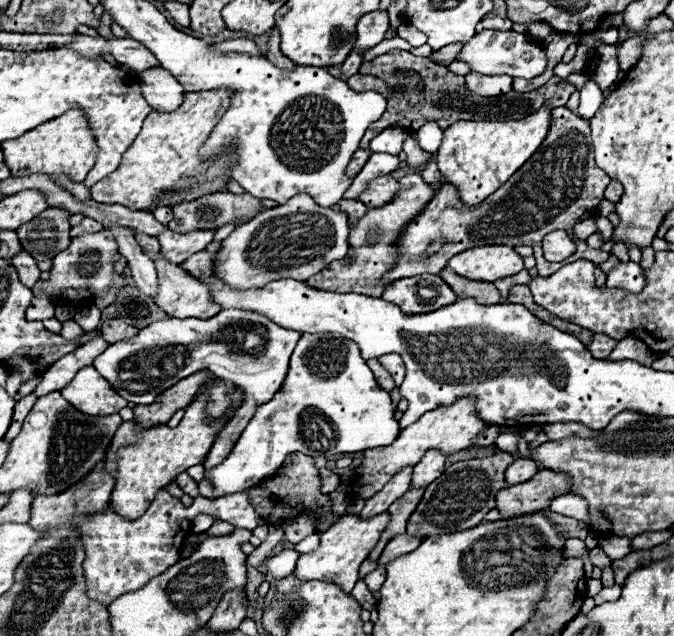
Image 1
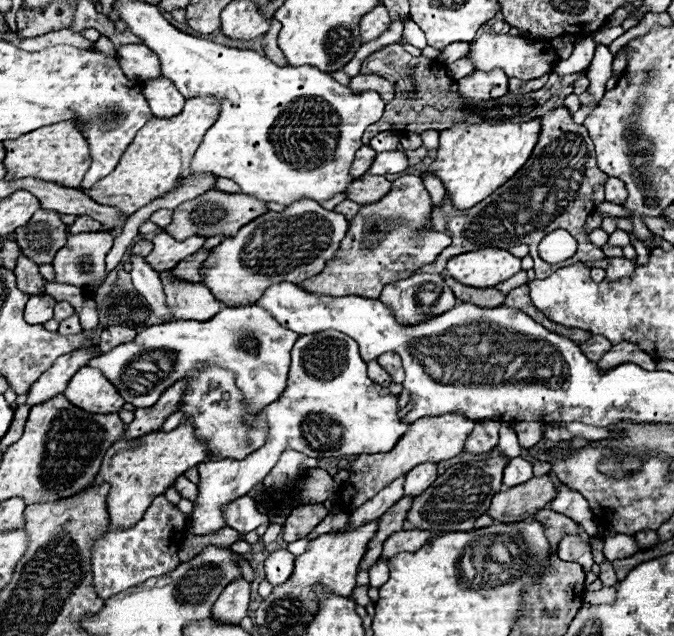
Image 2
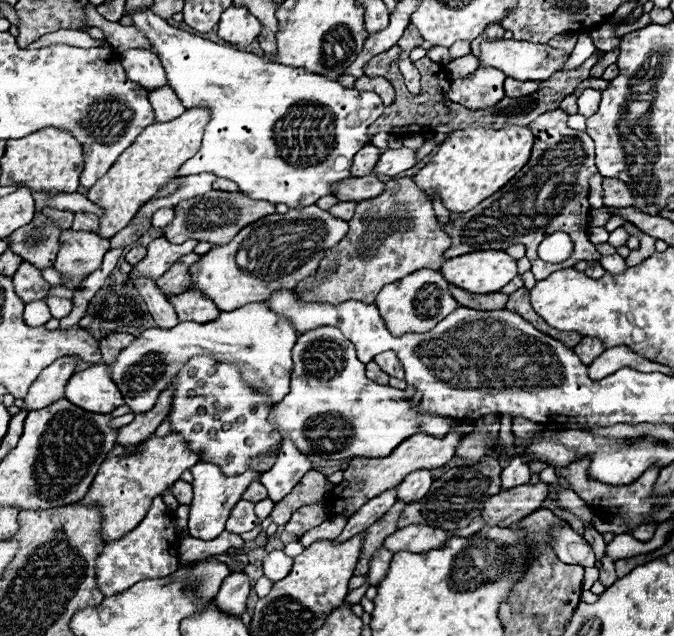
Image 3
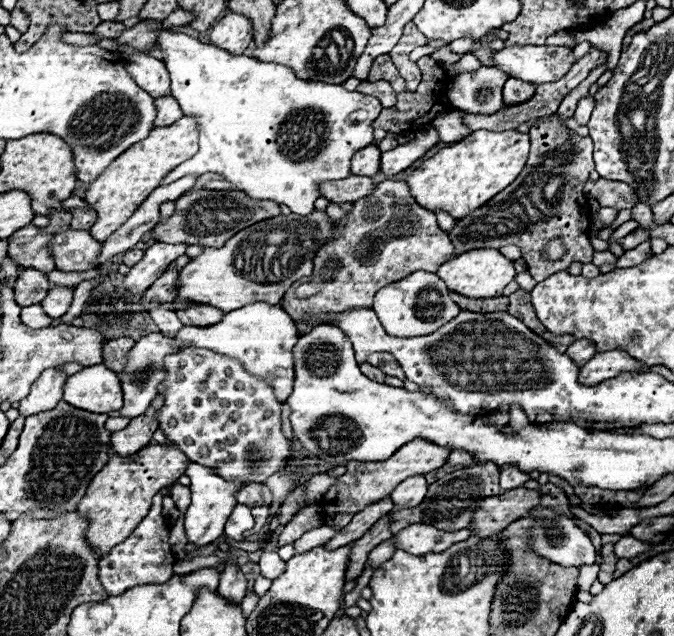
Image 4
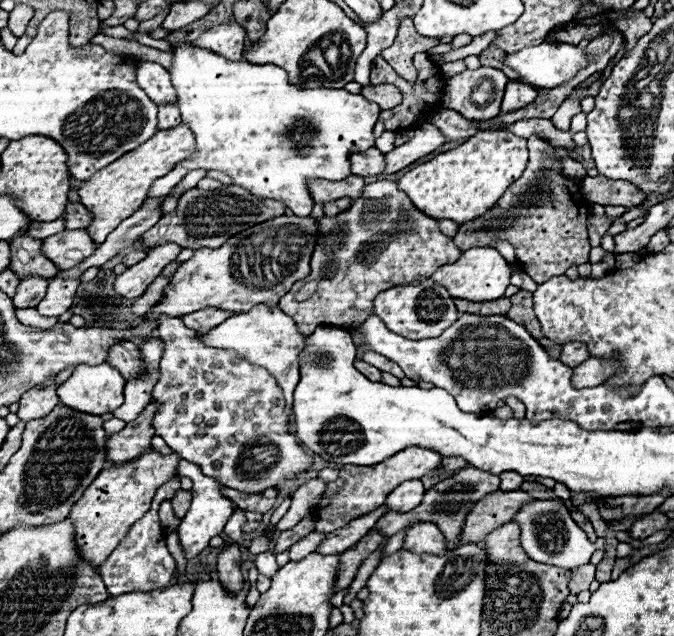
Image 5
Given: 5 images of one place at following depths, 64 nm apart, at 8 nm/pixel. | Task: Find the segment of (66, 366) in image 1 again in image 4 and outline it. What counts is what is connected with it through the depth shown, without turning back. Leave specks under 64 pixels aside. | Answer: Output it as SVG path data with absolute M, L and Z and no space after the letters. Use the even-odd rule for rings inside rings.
M62 368L44 370L44 374L32 384L30 394L22 400L22 408L18 408L18 412L24 418L28 418L32 414L52 410L62 400L64 382L66 382L66 376L62 374Z

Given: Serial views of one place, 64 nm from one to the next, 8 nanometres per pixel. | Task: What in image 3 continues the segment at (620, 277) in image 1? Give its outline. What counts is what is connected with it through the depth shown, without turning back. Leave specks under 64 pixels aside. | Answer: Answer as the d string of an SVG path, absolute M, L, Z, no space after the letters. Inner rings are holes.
M618 254L600 256L600 258L598 258L598 262L600 262L600 266L602 266L604 270L608 270L610 274L620 274L620 270L626 270L626 268L628 268L628 266L624 264L624 258L622 258L622 256L618 256Z

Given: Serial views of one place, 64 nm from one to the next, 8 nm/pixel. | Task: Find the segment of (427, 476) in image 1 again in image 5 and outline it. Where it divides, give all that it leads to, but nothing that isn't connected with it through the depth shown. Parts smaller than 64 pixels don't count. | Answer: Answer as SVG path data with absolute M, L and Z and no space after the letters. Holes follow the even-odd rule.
M408 480L408 482L402 482L398 488L394 488L388 494L384 506L390 512L408 512L420 504L422 496L424 496L422 482L420 480Z

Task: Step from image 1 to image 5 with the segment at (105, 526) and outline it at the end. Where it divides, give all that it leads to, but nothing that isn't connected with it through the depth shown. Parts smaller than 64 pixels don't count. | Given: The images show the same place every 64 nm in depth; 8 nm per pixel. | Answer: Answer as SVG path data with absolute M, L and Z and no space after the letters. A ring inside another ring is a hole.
M172 478L166 484L162 484L154 494L150 510L138 522L134 522L134 526L128 530L124 540L114 548L110 558L98 568L98 574L102 576L110 596L120 596L120 594L128 594L128 592L152 592L152 590L164 588L172 580L172 574L176 570L176 562L166 548L166 540L164 540L164 534L160 528L158 510L160 504L164 500L174 498L174 494L178 490L180 490L178 478Z

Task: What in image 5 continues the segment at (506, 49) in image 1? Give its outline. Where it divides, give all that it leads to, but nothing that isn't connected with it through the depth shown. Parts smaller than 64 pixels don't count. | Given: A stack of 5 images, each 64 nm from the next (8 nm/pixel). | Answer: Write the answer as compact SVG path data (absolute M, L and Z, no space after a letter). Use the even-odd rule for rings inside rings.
M542 42L540 46L532 46L532 48L524 48L516 54L508 54L506 56L506 64L510 68L514 68L520 78L528 84L534 84L538 88L556 88L564 82L570 82L578 70L586 68L588 66L588 60L586 60L586 50L574 46L574 44L564 44L564 42Z

